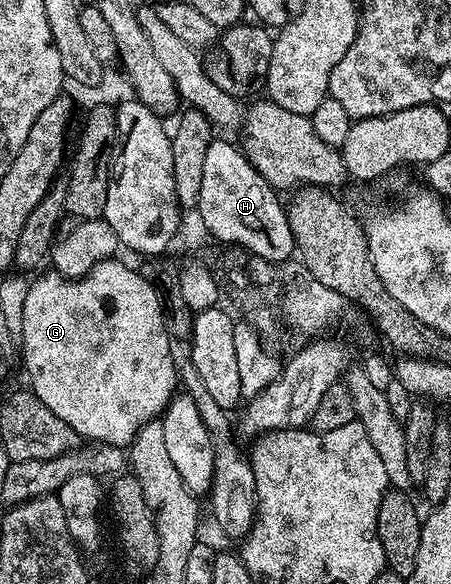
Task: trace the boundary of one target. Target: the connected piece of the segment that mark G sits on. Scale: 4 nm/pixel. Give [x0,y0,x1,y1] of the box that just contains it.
[20,257,180,449]

